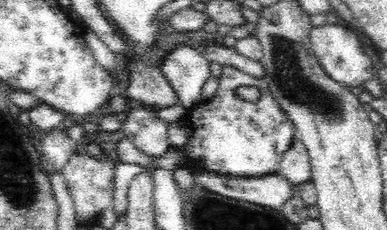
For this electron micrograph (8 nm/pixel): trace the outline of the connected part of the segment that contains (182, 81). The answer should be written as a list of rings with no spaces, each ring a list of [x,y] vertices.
[[[184,44],[175,46],[162,62],[161,71],[188,110],[200,104],[203,86],[211,76],[209,63],[203,52]]]

